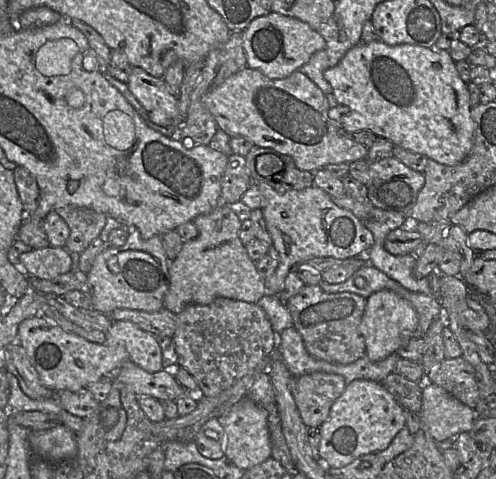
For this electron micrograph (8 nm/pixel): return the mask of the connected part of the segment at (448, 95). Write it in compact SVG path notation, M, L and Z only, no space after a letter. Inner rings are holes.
M380 39L369 43L361 41L358 45L349 50L336 66L325 70L324 78L332 86L333 95L336 100L336 106L329 110L329 117L338 122L339 127L343 128L346 132L369 130L377 137L391 141L394 146L399 146L405 150L424 155L428 159L443 165L457 165L463 162L469 155L473 146L475 122L471 116L472 107L469 102L467 84L461 79L455 67L455 61L452 59L449 51L432 50L423 46L410 44L388 45Z

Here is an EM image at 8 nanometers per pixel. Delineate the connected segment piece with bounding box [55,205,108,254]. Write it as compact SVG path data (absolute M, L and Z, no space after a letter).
M74 205L55 207L70 229L65 248L69 252L82 253L99 237L106 225L107 216L89 208Z

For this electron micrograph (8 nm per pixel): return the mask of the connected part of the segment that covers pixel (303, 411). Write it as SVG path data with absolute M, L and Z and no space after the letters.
M322 371L293 376L290 380L301 418L308 427L321 426L327 420L333 403L346 386L342 375Z

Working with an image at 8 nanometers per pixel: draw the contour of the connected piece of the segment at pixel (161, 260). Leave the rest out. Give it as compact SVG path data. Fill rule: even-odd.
M125 227L129 237L124 245L108 245L96 257L92 269L87 273L87 282L81 292L90 296L92 309L110 315L116 309L132 309L155 312L164 308L164 297L169 289L169 259L166 255L162 237L155 235L145 240L135 227ZM117 257L120 271L113 274L108 267L109 260Z

